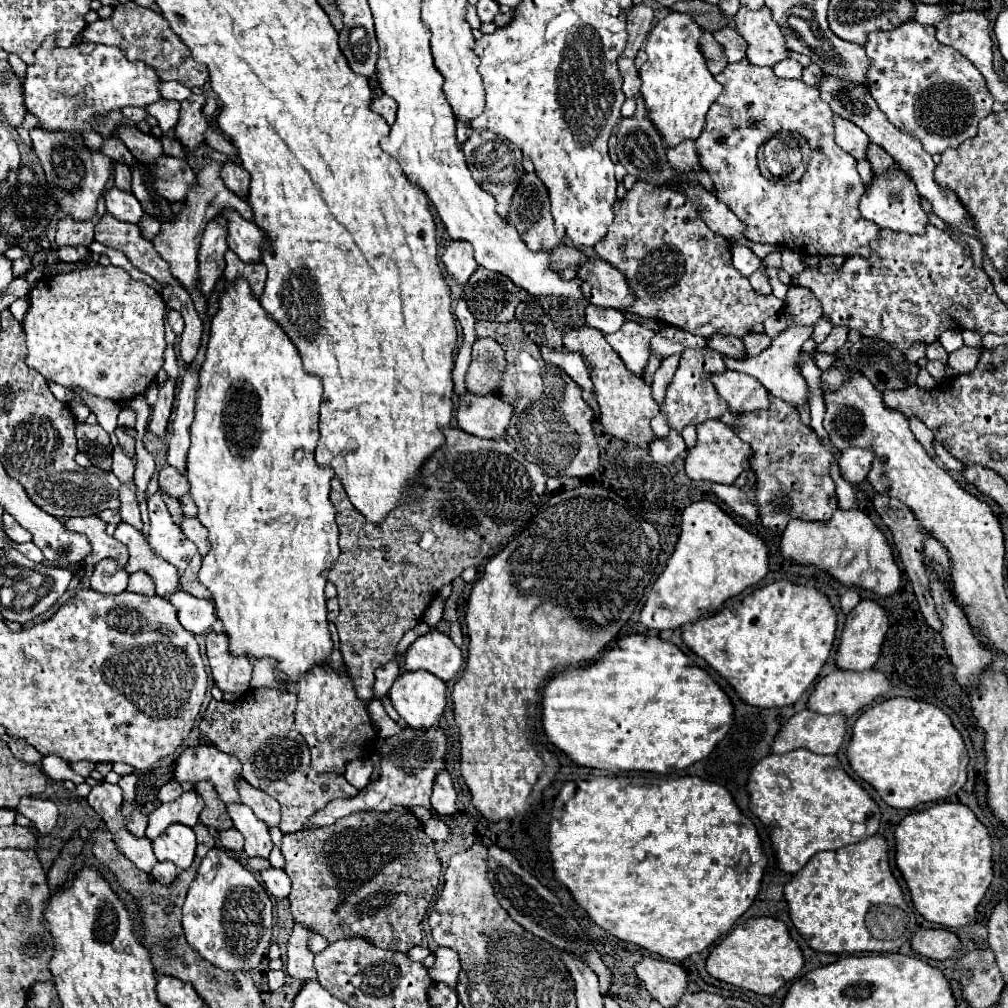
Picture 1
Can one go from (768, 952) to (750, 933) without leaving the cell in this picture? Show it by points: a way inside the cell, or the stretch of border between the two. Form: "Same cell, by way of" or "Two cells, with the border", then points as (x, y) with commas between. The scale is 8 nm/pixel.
Same cell, by way of (763, 954)

